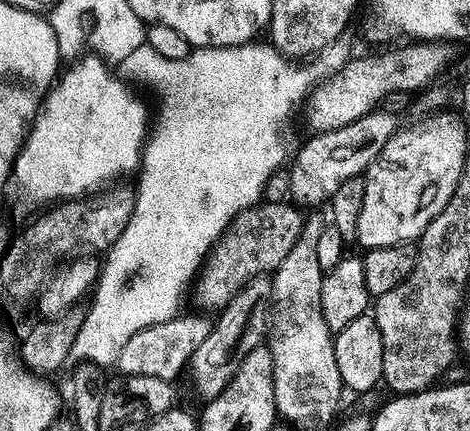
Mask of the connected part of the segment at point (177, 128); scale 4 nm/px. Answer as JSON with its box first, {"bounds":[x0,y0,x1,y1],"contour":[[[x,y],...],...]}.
{"bounds":[68,43,320,366],"contour":[[[143,43],[121,61],[121,70],[126,71],[127,78],[166,80],[167,87],[182,93],[182,98],[170,117],[163,119],[158,134],[155,137],[153,134],[148,145],[159,165],[158,173],[166,181],[153,181],[150,177],[139,179],[138,194],[132,200],[132,212],[126,218],[124,231],[118,234],[114,246],[105,250],[98,284],[92,290],[94,302],[86,318],[74,329],[74,342],[68,351],[71,366],[82,365],[85,361],[90,365],[113,366],[120,351],[124,351],[124,343],[128,343],[136,331],[179,316],[183,312],[182,300],[195,284],[214,246],[241,213],[263,200],[272,175],[287,164],[292,153],[290,140],[294,137],[294,116],[319,84],[320,76],[316,66],[285,57],[273,44],[258,44],[195,48],[184,59],[169,61]]]}

